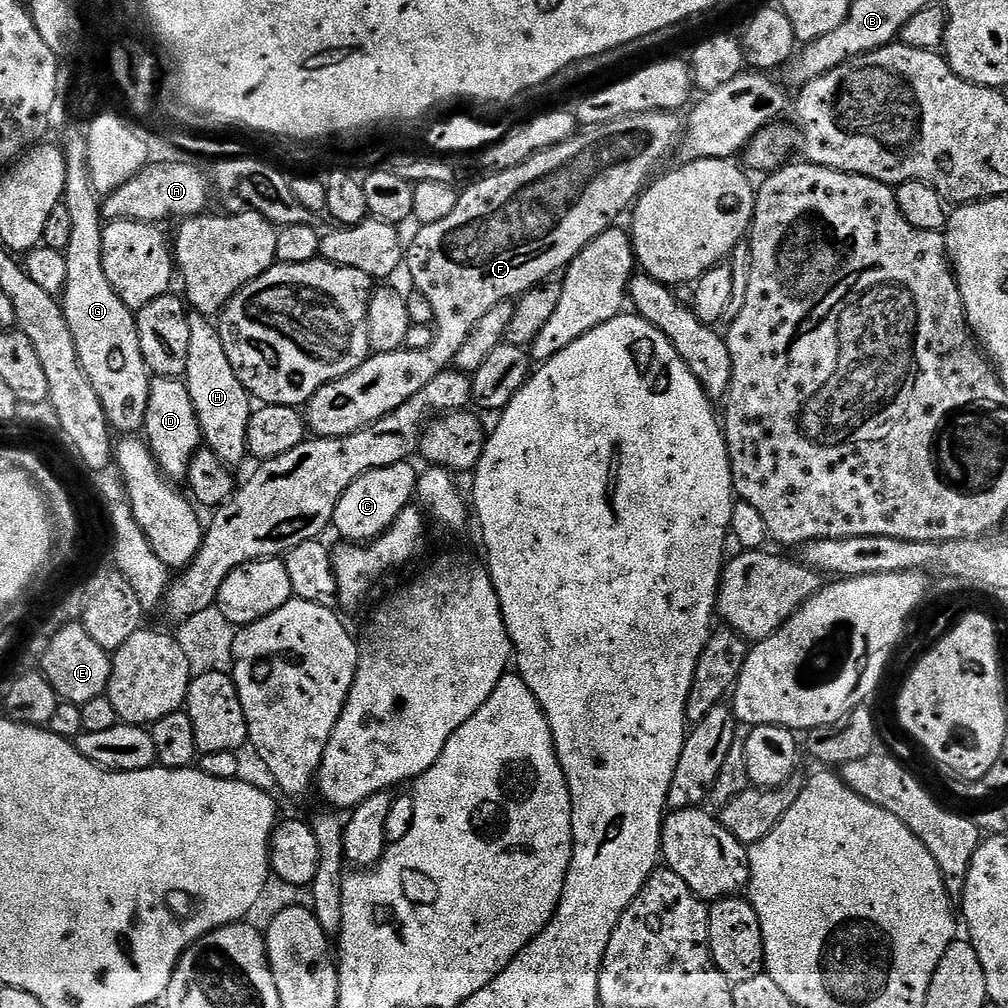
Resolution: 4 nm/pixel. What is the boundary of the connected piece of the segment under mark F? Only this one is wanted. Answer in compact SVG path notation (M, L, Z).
M639 112L638 114L630 114L623 116L617 120L611 120L605 124L599 124L593 128L584 128L577 131L575 136L570 137L566 142L562 142L558 146L550 146L546 150L542 150L538 154L531 156L526 162L522 162L513 168L507 168L501 172L495 172L492 176L485 176L477 179L475 182L467 185L468 189L463 189L458 198L458 206L454 206L453 212L448 217L442 218L442 222L434 222L433 224L425 224L417 227L415 230L416 237L409 243L406 248L406 272L412 275L415 291L424 293L427 296L430 306L434 310L434 331L430 346L426 346L426 350L401 350L399 352L378 352L369 355L368 359L362 361L350 374L346 374L342 378L332 380L326 386L322 386L308 400L306 405L306 428L313 437L321 436L349 436L358 430L368 428L374 422L378 422L383 416L388 416L394 410L398 410L398 406L405 404L410 398L414 398L414 394L418 394L418 390L422 390L422 386L426 386L426 382L434 382L434 378L438 378L438 374L449 371L453 367L459 348L462 342L466 342L466 334L470 334L470 330L474 330L474 326L478 322L478 318L484 317L489 310L494 310L494 306L498 306L503 300L512 300L518 298L526 290L530 290L536 284L542 284L545 280L555 277L557 274L563 273L568 267L568 263L573 260L590 242L594 242L594 238L598 238L598 234L605 232L607 228L613 227L617 223L616 220L620 215L627 213L633 207L634 201L644 191L646 183L653 175L652 171L659 166L660 160L664 160L668 156L668 151L677 147L678 141L682 136L682 120L676 112Z

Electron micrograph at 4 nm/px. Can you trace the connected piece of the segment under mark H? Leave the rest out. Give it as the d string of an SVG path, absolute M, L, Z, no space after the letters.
M199 314L189 315L188 322L190 350L186 353L186 370L182 379L194 406L200 434L203 443L223 464L236 466L246 456L246 426L254 404L234 366L230 366L230 358L226 358L219 327L209 317Z

